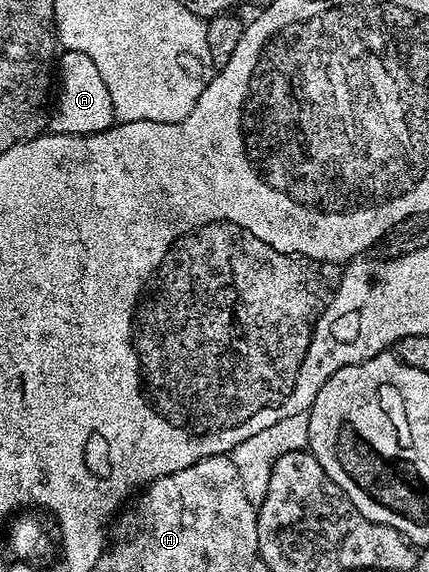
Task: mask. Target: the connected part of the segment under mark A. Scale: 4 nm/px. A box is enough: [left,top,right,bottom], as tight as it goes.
[50,50,117,134]

